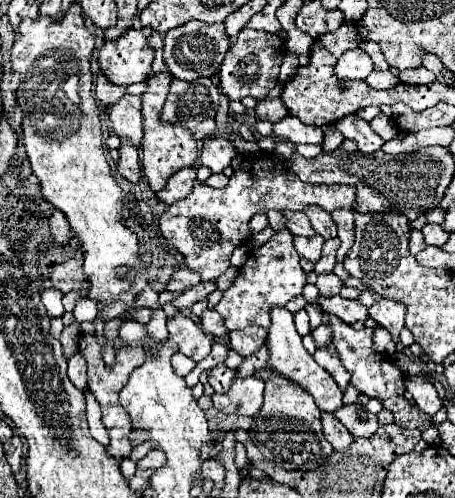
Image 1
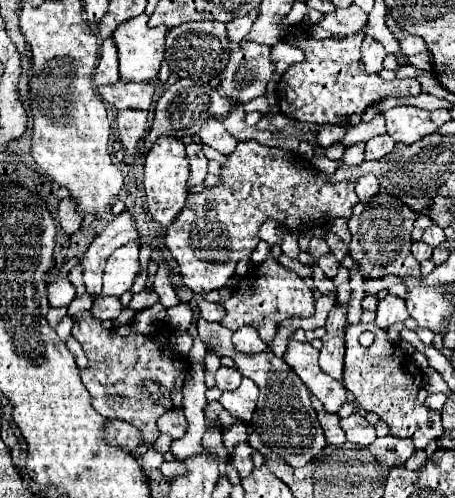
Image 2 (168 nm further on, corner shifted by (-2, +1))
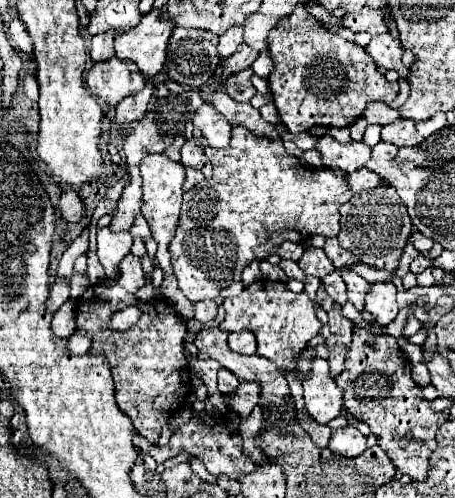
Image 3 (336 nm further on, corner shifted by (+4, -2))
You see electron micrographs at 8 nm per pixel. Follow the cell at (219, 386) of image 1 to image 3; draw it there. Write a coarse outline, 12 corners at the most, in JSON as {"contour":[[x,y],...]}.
{"contour":[[218,371],[218,389],[222,395],[240,385],[234,373]]}

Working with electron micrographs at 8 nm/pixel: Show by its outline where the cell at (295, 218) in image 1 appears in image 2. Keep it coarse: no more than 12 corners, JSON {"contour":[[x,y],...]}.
{"contour":[[312,236],[308,252],[318,258],[330,252],[322,238]]}

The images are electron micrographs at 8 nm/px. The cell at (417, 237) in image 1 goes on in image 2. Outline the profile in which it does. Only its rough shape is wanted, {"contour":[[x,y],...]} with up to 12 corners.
{"contour":[[416,240],[412,254],[422,262],[432,256],[432,246]]}

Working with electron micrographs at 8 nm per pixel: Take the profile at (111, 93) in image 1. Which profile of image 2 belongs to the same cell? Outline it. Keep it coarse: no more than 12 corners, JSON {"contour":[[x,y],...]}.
{"contour":[[112,38],[102,42],[96,66],[96,86],[120,80],[116,66],[116,46]]}

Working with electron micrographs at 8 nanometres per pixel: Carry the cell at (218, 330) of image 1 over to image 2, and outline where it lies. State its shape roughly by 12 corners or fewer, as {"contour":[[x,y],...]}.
{"contour":[[200,302],[200,316],[208,322],[224,318],[222,304]]}

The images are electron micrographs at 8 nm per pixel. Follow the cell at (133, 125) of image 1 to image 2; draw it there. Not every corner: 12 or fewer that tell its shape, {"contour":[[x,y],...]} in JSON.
{"contour":[[118,82],[98,94],[122,110],[148,110],[152,84]]}

